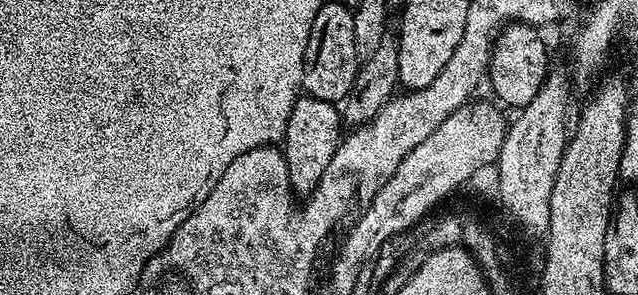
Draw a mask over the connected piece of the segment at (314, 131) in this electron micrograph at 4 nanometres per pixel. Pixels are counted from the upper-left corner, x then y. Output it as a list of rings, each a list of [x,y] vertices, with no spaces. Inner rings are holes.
[[[299,95],[297,102],[292,106],[292,114],[288,114],[284,137],[288,178],[295,193],[309,194],[318,189],[318,183],[320,178],[324,178],[328,162],[332,162],[332,154],[336,154],[339,144],[342,143],[343,128],[342,113],[335,105],[315,96]]]

